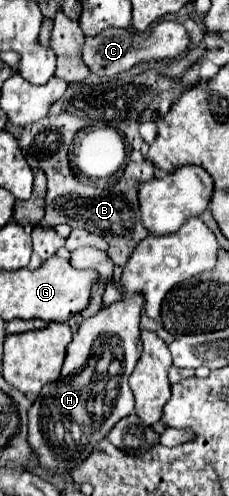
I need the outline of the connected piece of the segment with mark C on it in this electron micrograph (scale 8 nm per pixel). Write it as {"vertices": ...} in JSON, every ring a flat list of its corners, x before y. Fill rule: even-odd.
{"vertices":[[171,20,159,22,153,28,153,32,147,36,139,36,135,32,121,30,121,28,107,28,101,34,97,34,95,38,85,38,83,62,97,76,115,76,119,72,131,70,141,60,173,58,173,56,185,52,187,46,189,46,189,34,185,32,183,26,179,26,179,22,171,22]]}

